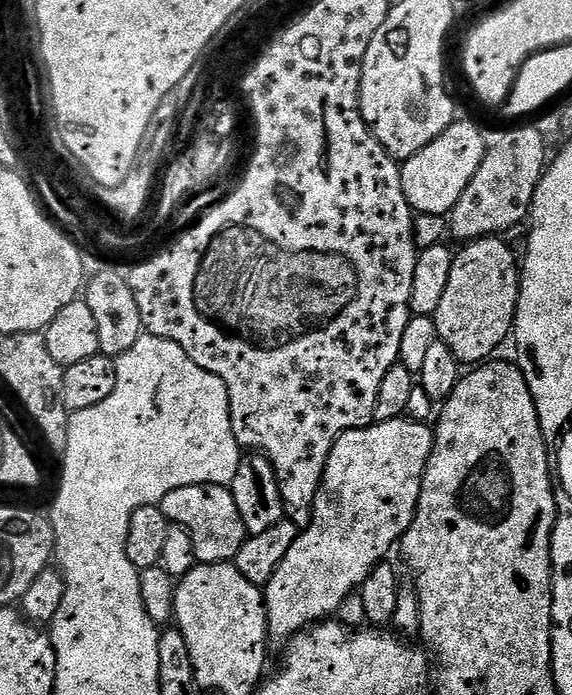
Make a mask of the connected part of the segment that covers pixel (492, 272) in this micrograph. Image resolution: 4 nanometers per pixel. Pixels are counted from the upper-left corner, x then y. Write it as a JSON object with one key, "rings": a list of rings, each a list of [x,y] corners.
{"rings":[[[483,236],[481,240],[470,240],[463,245],[461,252],[457,251],[452,258],[450,266],[450,280],[446,282],[446,290],[442,293],[442,302],[438,302],[438,310],[434,317],[436,321],[436,335],[439,340],[446,342],[446,346],[450,346],[450,350],[454,350],[454,358],[458,358],[461,365],[464,366],[479,366],[489,358],[497,355],[496,347],[503,342],[504,339],[511,337],[514,332],[516,322],[516,307],[518,306],[518,298],[520,297],[520,268],[516,264],[516,256],[508,249],[507,239],[500,236]]]}

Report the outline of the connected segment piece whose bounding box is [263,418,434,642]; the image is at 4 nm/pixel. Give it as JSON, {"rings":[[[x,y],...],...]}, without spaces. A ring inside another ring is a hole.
{"rings":[[[401,418],[398,420],[373,422],[366,428],[351,428],[349,432],[343,432],[334,442],[334,446],[330,450],[330,458],[326,462],[326,470],[320,483],[320,489],[316,495],[316,500],[312,504],[312,520],[297,535],[294,546],[290,546],[290,551],[286,554],[286,558],[282,558],[282,566],[278,566],[278,570],[274,570],[274,578],[270,578],[270,582],[263,589],[266,618],[268,619],[268,635],[273,641],[281,640],[281,642],[287,642],[293,636],[296,636],[304,629],[311,628],[317,622],[327,621],[329,618],[335,617],[340,611],[342,602],[346,602],[349,594],[357,591],[360,585],[366,582],[369,574],[379,564],[385,563],[389,559],[388,551],[391,548],[395,549],[399,545],[410,526],[410,522],[414,522],[414,514],[416,513],[418,498],[422,490],[422,478],[426,470],[426,462],[432,453],[433,435],[433,429],[427,423]]]}

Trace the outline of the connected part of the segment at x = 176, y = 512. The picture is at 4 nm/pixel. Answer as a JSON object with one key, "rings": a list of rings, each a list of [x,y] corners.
{"rings":[[[199,484],[170,490],[158,505],[166,514],[169,525],[181,528],[190,536],[194,554],[201,564],[226,564],[235,561],[249,534],[244,528],[238,502],[234,502],[231,487],[222,484]]]}

